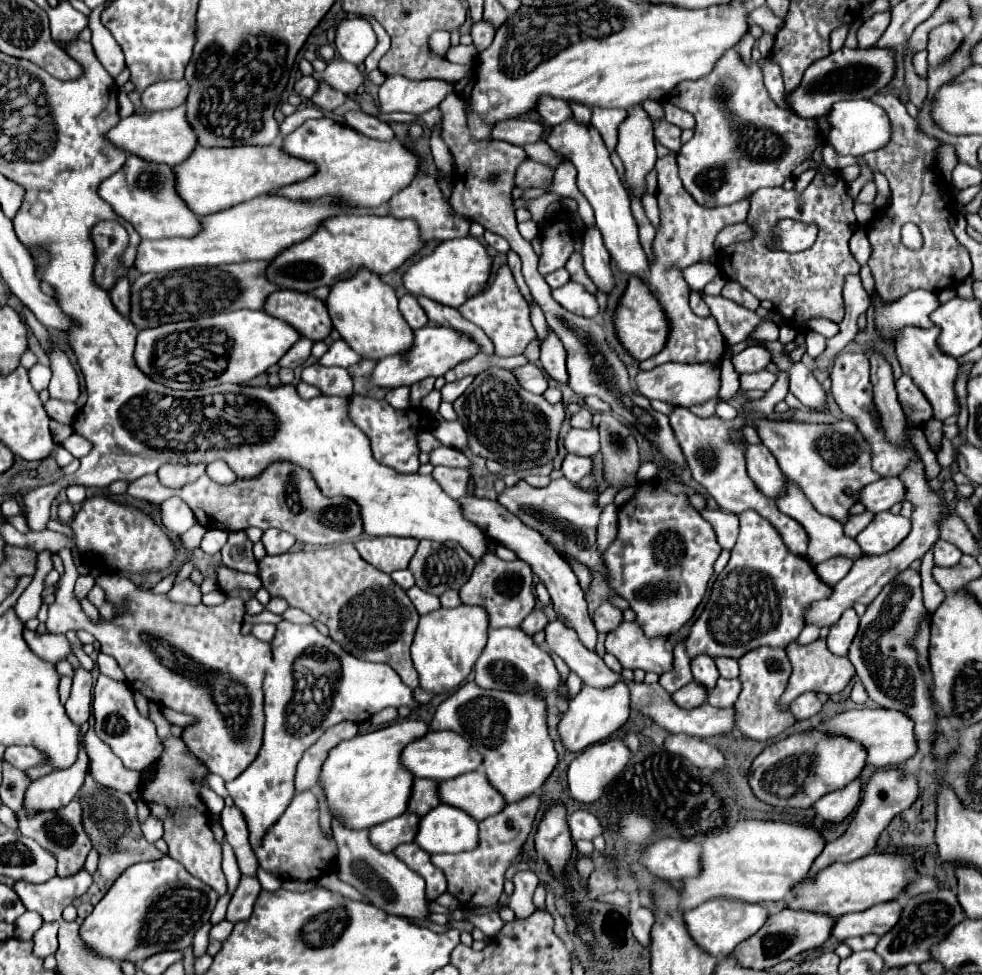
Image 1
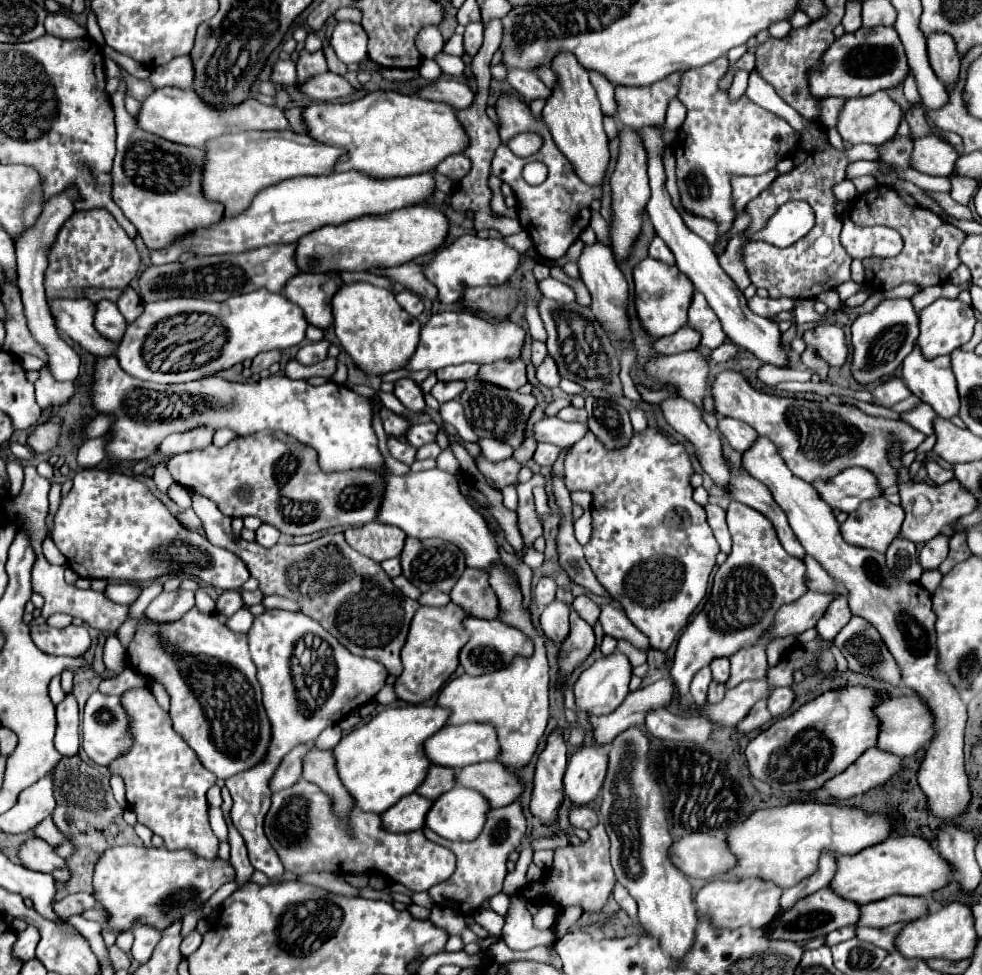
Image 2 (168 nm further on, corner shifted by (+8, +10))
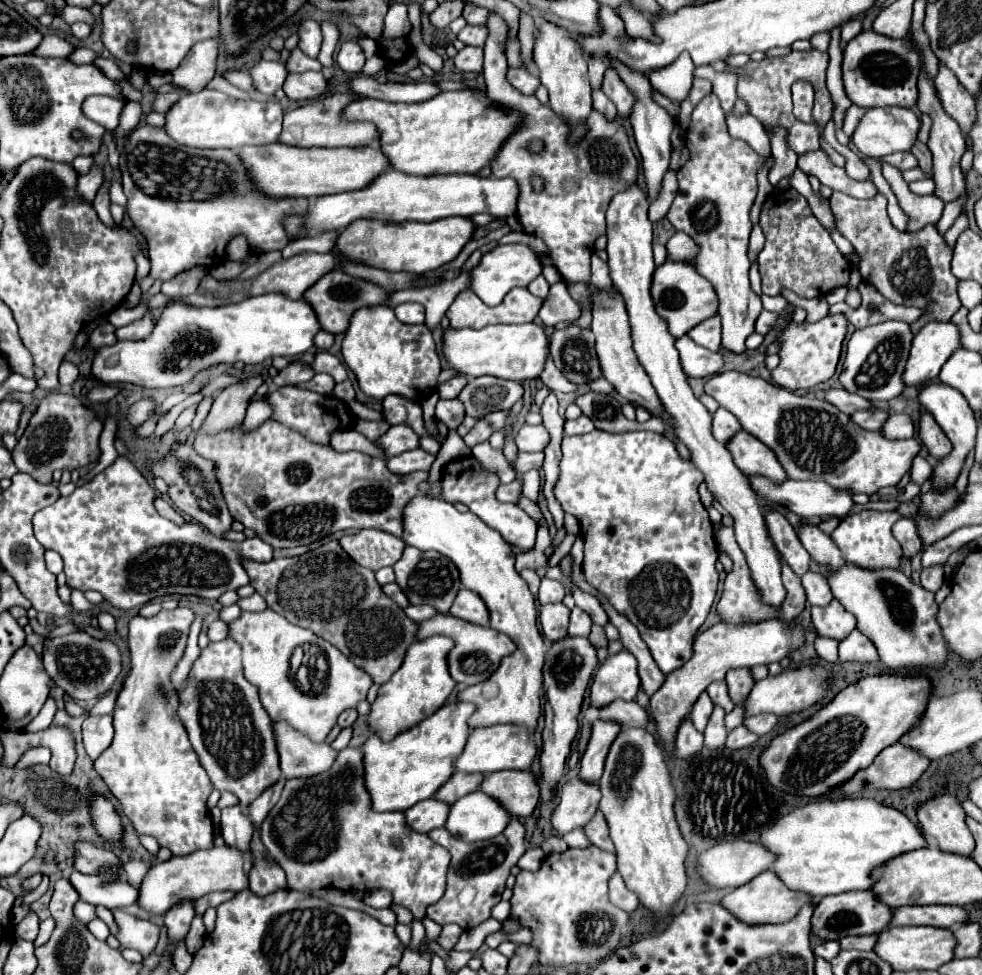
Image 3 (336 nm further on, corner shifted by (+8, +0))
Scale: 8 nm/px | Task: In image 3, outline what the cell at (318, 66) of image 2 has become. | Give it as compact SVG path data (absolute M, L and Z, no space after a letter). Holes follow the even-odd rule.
M292 49L290 57L286 59L286 69L292 73L300 73L300 71L320 71L322 65L318 59L312 59L308 55L304 55L300 49Z

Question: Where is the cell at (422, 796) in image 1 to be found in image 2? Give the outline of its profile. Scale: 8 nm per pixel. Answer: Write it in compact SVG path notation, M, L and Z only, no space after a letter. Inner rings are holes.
M432 765L432 767L428 769L426 779L424 779L422 785L416 789L416 793L422 795L422 797L426 797L426 799L430 799L430 801L434 801L436 797L440 797L442 793L450 791L450 789L456 785L454 775L456 775L456 771L450 769L450 767Z

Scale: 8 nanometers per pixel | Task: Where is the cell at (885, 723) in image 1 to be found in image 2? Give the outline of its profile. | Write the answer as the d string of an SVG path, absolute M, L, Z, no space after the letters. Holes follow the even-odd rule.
M892 697L886 699L884 703L874 707L874 715L880 721L880 735L876 747L888 753L894 753L898 757L910 757L914 755L920 747L926 745L926 741L932 737L932 713L928 707L920 701L920 697Z

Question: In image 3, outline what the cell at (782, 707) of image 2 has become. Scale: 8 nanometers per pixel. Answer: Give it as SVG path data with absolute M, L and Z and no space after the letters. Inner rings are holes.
M752 715L744 719L744 727L756 735L766 735L774 725L776 725L778 717L776 715Z

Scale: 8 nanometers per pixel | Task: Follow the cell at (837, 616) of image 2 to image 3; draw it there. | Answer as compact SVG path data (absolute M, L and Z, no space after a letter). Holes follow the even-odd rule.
M832 599L826 607L812 607L812 623L818 635L826 635L840 641L856 627L856 617L848 613L840 605L840 601Z

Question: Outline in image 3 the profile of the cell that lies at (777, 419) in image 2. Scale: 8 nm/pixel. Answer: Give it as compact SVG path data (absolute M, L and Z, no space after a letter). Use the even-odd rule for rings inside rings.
M722 371L706 381L706 393L736 415L740 425L768 445L786 475L792 479L826 481L838 491L874 495L878 489L898 485L920 451L916 439L888 441L878 431L864 431L828 401L794 395L760 377L740 371Z

